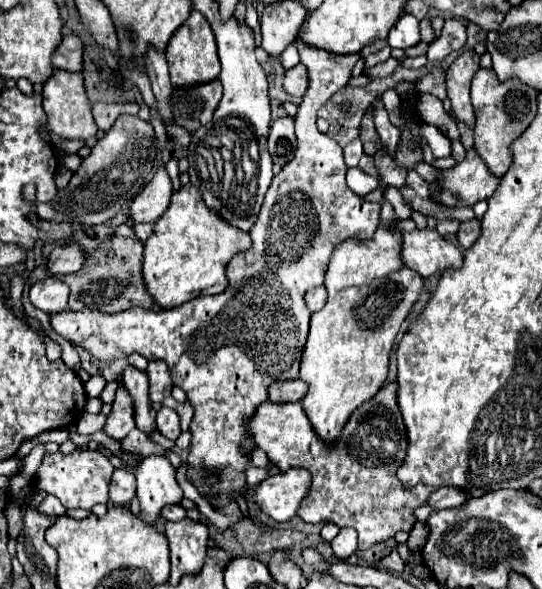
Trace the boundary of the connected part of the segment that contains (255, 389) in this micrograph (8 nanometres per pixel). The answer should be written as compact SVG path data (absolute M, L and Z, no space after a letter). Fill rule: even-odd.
M296 42L300 50L302 64L308 68L308 90L302 96L300 110L296 114L296 138L298 148L292 162L288 162L280 174L274 176L272 186L266 192L262 210L258 214L256 224L250 230L252 248L246 252L238 252L228 264L228 288L218 296L200 296L182 306L170 310L148 310L148 308L130 308L116 314L94 312L94 310L62 310L50 316L50 326L56 334L72 342L74 346L84 346L92 356L102 362L110 362L114 358L130 356L132 352L140 352L148 360L164 360L170 366L174 386L182 388L188 394L188 400L194 408L194 418L190 424L192 442L188 454L188 474L186 478L196 486L200 496L216 498L220 506L228 502L236 502L238 494L246 498L246 464L250 462L250 454L256 450L254 438L246 432L246 422L256 414L256 408L262 402L268 402L268 386L278 380L296 380L302 350L308 338L310 316L312 312L306 308L304 294L324 284L324 274L328 270L330 256L334 248L346 238L364 238L372 236L378 228L380 218L380 202L368 202L366 198L354 194L346 184L346 164L342 156L342 148L326 134L316 128L316 112L342 90L350 76L352 68L360 60L360 54L330 54L322 48L314 48ZM214 476L216 482L208 484L206 478Z

